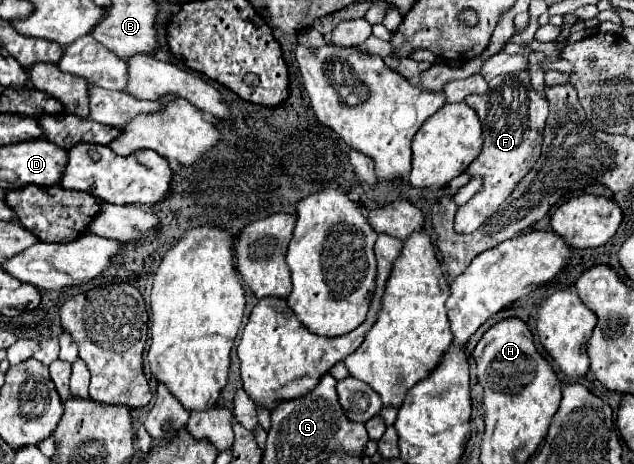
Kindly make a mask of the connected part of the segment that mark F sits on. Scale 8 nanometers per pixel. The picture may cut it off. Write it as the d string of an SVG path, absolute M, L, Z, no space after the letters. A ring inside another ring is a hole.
M528 71L498 75L488 85L490 91L486 95L466 97L466 103L480 117L482 135L484 135L482 153L466 173L470 173L472 177L482 177L484 187L466 205L458 207L454 223L456 233L476 231L484 223L484 219L498 209L498 205L510 195L510 189L514 189L514 185L526 175L526 171L532 169L534 161L540 157L542 129L548 117L548 103L544 95L532 89Z

